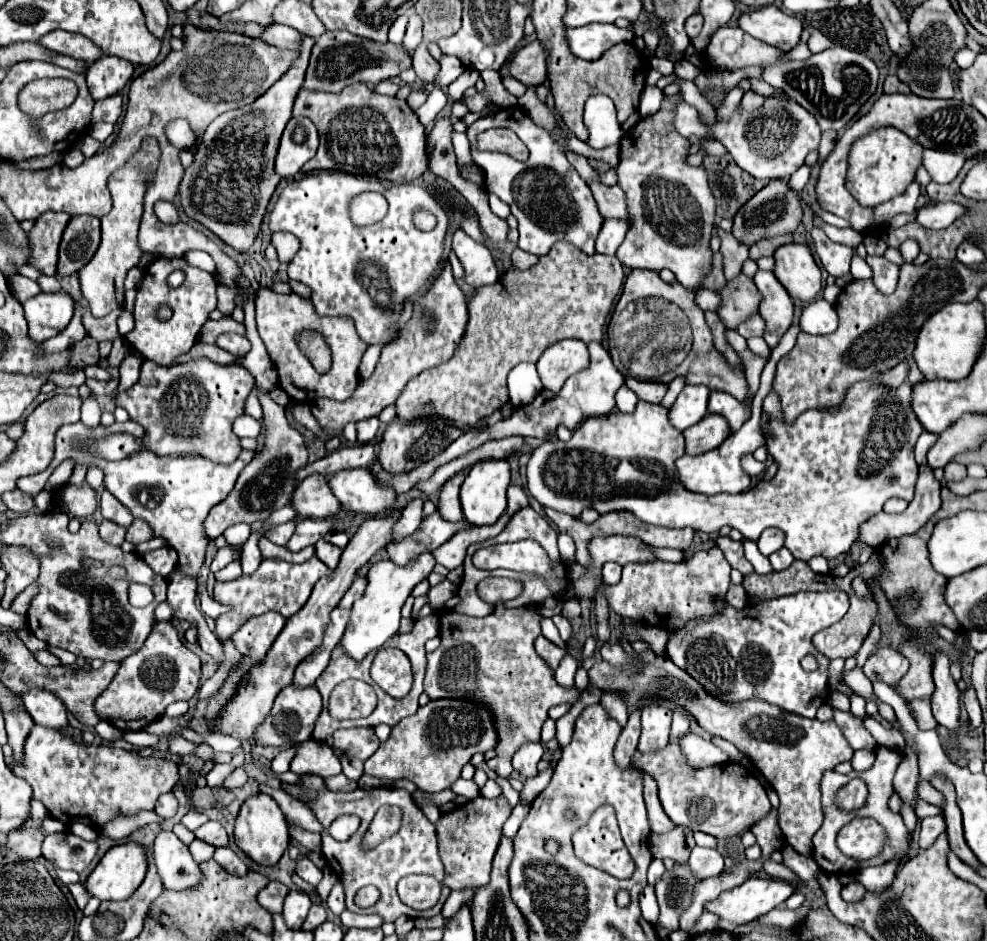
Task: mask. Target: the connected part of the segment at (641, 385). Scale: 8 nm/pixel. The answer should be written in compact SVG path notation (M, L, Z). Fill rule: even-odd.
M626 378L626 386L640 398L652 404L660 404L664 394L666 394L666 384L656 384L656 382L640 382L634 378Z

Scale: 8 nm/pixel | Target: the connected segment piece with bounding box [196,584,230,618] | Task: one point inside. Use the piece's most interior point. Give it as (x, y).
(210, 607)

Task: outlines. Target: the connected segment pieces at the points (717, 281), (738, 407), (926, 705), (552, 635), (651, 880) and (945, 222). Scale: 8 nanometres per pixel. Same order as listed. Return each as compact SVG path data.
M720 252L714 254L712 266L714 266L714 268L712 268L712 274L704 280L704 288L710 288L710 290L720 292L720 288L726 286L726 278L724 278L724 272L722 272L724 264L722 264L722 254L720 254Z
M712 392L710 394L708 412L710 414L722 414L728 420L732 432L736 432L750 416L750 410L746 408L746 404L738 402L734 396L730 396L726 392Z
M930 698L914 700L912 708L914 708L914 718L918 720L918 728L920 730L928 730L928 728L936 726L936 720L934 720L934 716L930 712Z
M550 618L542 620L542 636L546 636L550 642L558 644L560 648L566 648L566 642L560 638L560 632L558 632L558 628L554 626L554 622Z
M654 858L652 864L650 864L650 868L648 868L648 884L650 884L650 886L656 886L656 882L664 876L664 872L666 872L664 862L658 860L658 858Z
M936 202L936 204L924 204L918 208L916 222L924 228L948 228L958 216L964 214L964 206L954 202Z

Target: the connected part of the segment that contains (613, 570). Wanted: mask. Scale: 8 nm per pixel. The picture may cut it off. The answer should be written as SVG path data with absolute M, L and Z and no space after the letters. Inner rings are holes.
M606 562L606 564L604 564L604 570L602 570L604 582L606 582L606 584L618 584L620 572L622 572L622 566L618 566L618 564L614 564L614 562Z

